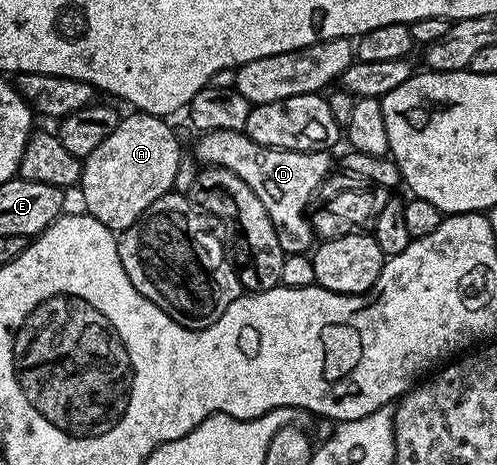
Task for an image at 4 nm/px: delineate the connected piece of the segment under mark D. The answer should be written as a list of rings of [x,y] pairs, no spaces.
[[[208,130],[198,137],[195,142],[195,158],[199,164],[229,168],[229,172],[241,176],[241,180],[245,180],[245,184],[249,184],[249,188],[257,192],[257,200],[265,204],[265,212],[269,212],[276,228],[284,231],[287,229],[303,242],[312,241],[313,231],[309,221],[311,197],[318,192],[319,185],[326,180],[327,173],[331,170],[330,153],[306,154],[265,148],[241,130]]]

